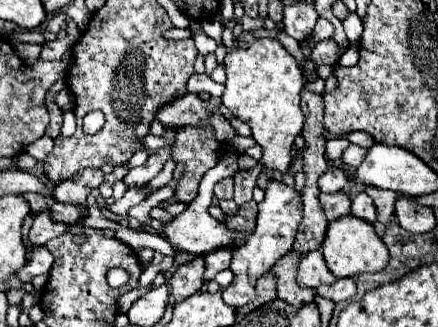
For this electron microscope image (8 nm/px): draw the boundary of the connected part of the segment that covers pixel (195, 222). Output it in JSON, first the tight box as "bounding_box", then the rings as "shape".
{"bounding_box":[163,152,239,256],"shape":[[[227,152],[227,154],[221,158],[221,162],[217,162],[217,166],[211,168],[211,170],[205,174],[205,178],[203,178],[201,184],[199,184],[199,194],[197,194],[197,198],[187,206],[187,210],[181,212],[179,216],[175,216],[173,222],[163,224],[165,236],[167,236],[167,240],[169,240],[171,244],[175,244],[175,246],[179,246],[181,250],[191,252],[191,254],[195,254],[195,256],[197,256],[197,254],[205,256],[205,254],[209,254],[209,252],[213,252],[213,250],[219,250],[219,248],[235,248],[235,240],[237,240],[239,236],[233,234],[233,232],[229,232],[229,228],[227,228],[223,222],[215,220],[215,218],[207,212],[207,208],[209,208],[209,204],[211,204],[211,198],[213,198],[213,186],[215,186],[219,180],[223,180],[223,178],[227,178],[227,176],[233,176],[235,172],[237,172],[237,152]]]}

